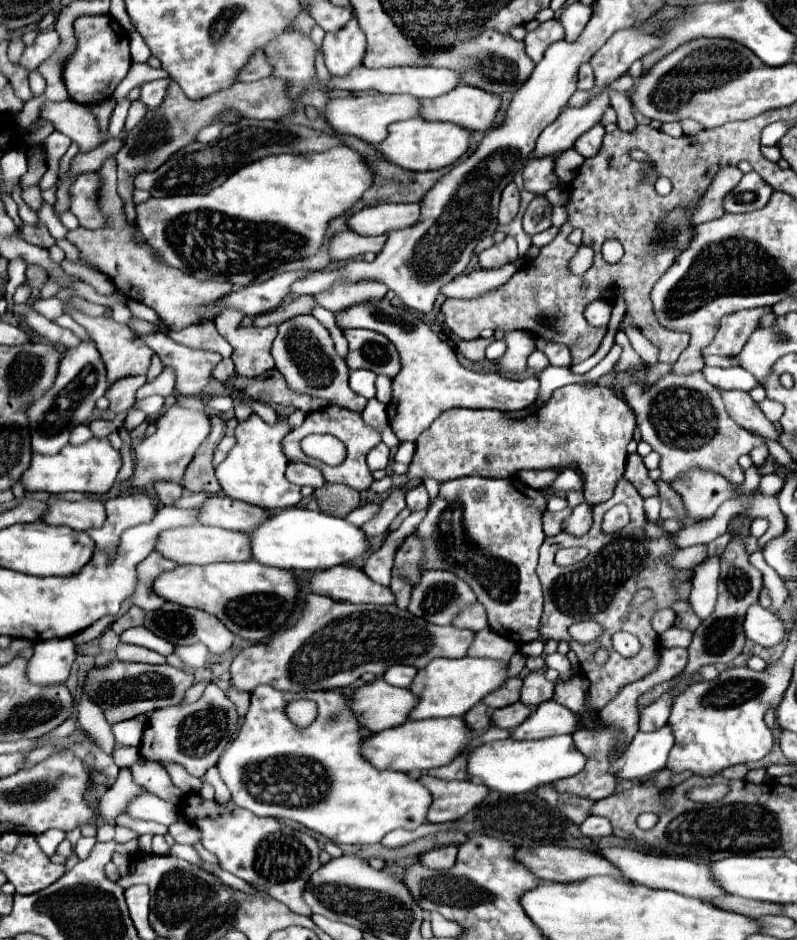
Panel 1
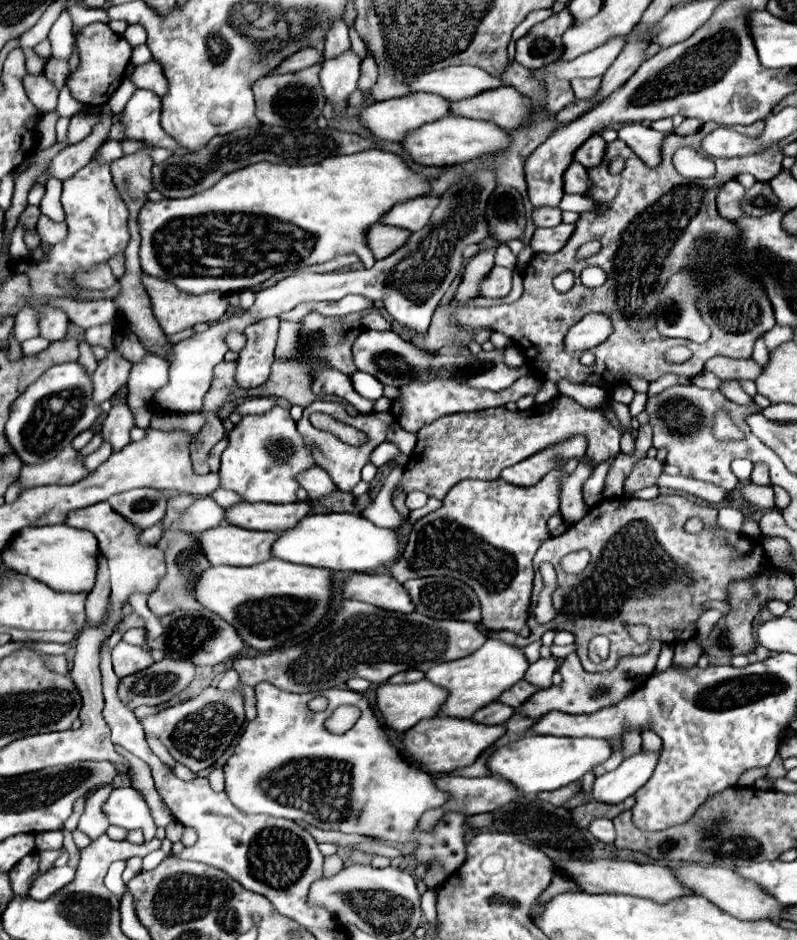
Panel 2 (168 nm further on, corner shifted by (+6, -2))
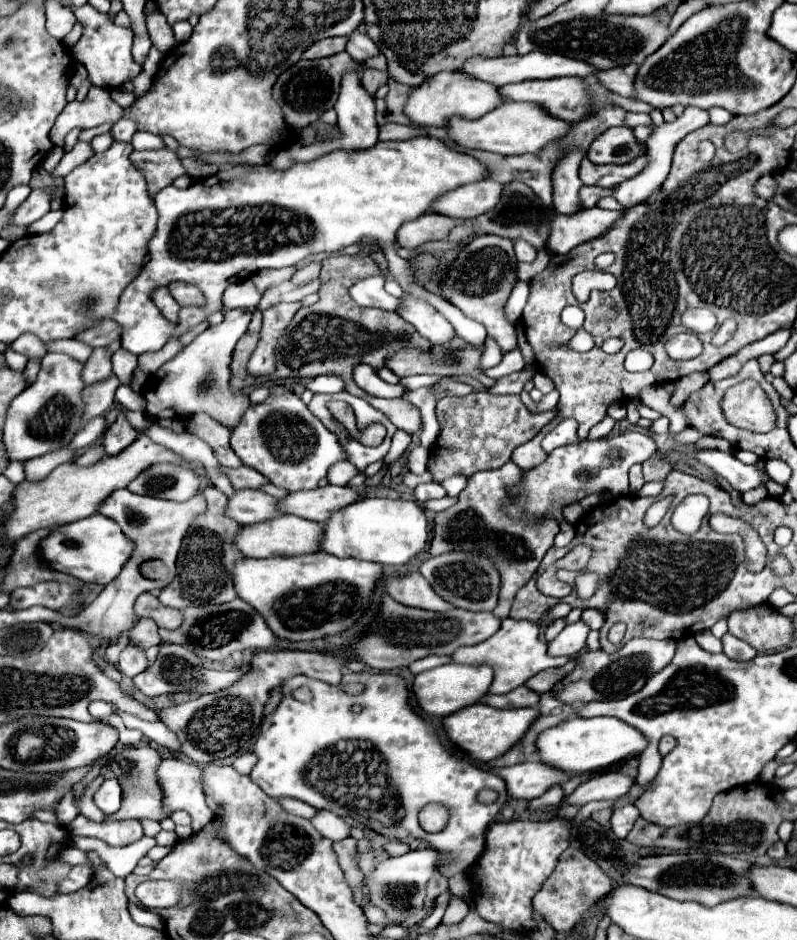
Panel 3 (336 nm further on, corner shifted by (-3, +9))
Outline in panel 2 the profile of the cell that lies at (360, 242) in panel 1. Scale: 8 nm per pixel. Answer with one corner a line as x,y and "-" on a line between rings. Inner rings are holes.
375,224
369,230
369,246
377,260
391,256
409,240
411,232
407,228
389,226
389,224

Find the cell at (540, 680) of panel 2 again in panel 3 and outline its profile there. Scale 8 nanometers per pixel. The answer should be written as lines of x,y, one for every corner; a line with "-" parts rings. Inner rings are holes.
582,621
566,625
562,629
562,633
554,641
548,643
548,653
552,657
560,657
560,655
564,655
564,657
576,657
582,651
584,643
586,643
588,631
590,629

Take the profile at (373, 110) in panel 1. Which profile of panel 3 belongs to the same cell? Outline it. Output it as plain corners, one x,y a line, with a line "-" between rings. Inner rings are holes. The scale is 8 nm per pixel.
442,71
434,77
428,77
422,85
418,85
404,103
404,115
412,121
416,127
442,127
448,117
462,115
470,119
478,119
490,109
502,105
504,99
498,95
498,89
486,81
470,79
464,73
456,71

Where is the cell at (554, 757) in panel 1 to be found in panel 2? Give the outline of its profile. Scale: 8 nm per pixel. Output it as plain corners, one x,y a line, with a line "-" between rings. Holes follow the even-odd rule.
529,734
519,742
513,742
493,752
493,756
487,760
487,766
493,772
493,776
501,776
513,782
517,788
521,788
521,792
537,794
545,790
557,790
571,782
581,780
583,774
603,764
611,754
613,754
613,744
601,738
591,738
591,736
559,738
559,736

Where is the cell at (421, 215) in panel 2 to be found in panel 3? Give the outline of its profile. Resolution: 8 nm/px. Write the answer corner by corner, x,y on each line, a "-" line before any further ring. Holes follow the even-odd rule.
490,179
462,185
450,193
444,193
434,205
430,205
432,213
442,213
446,217
470,219
492,209
502,193
502,185

